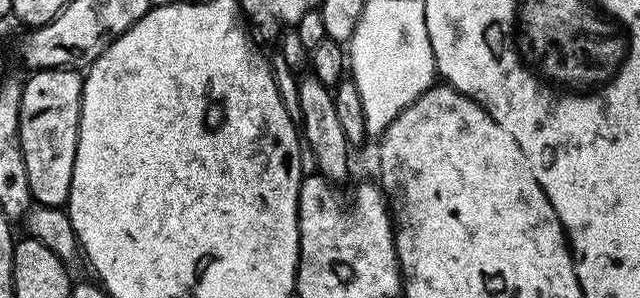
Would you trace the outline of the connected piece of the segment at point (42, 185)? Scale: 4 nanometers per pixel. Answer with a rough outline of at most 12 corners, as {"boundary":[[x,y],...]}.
{"boundary":[[84,77],[24,80],[22,158],[36,204],[64,208]]}

